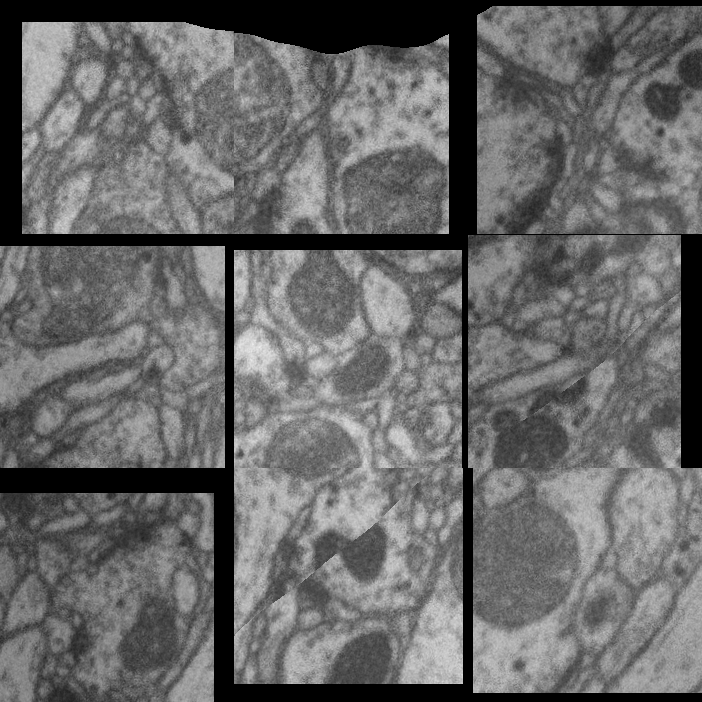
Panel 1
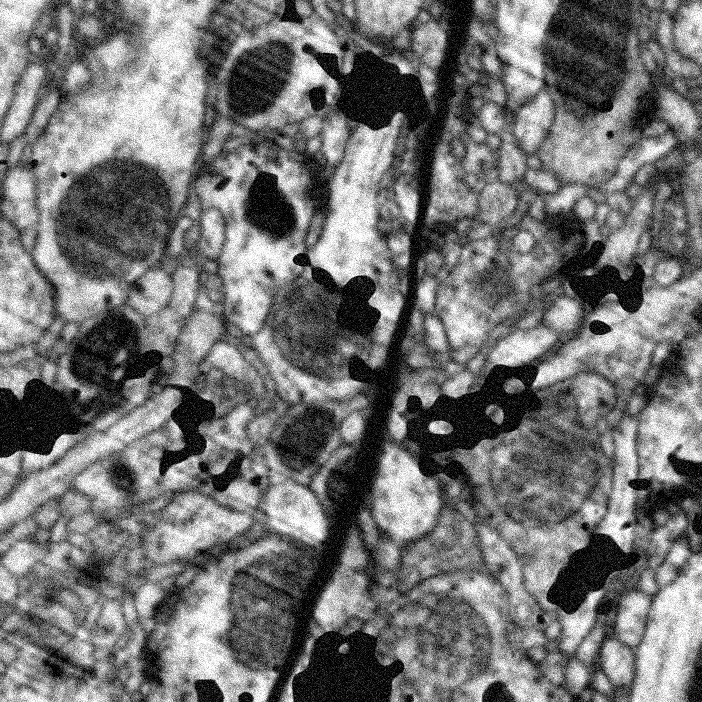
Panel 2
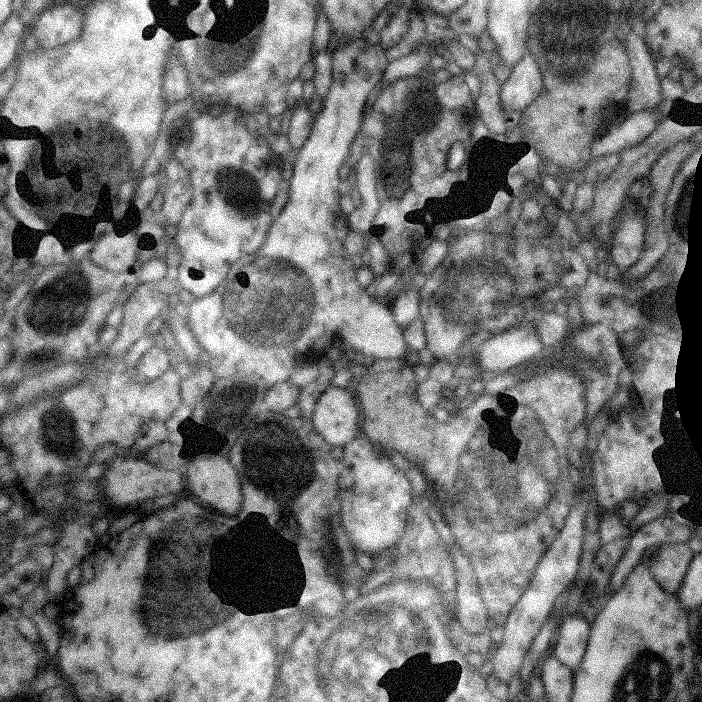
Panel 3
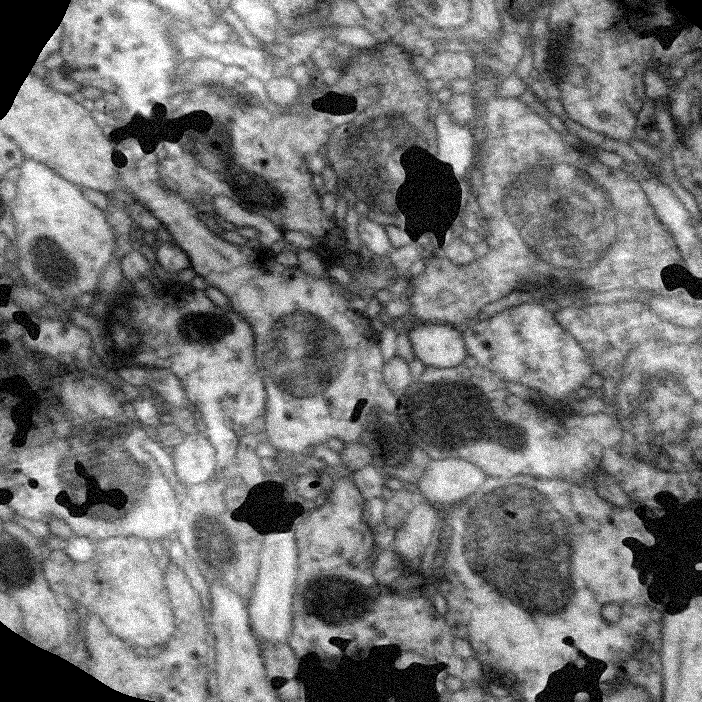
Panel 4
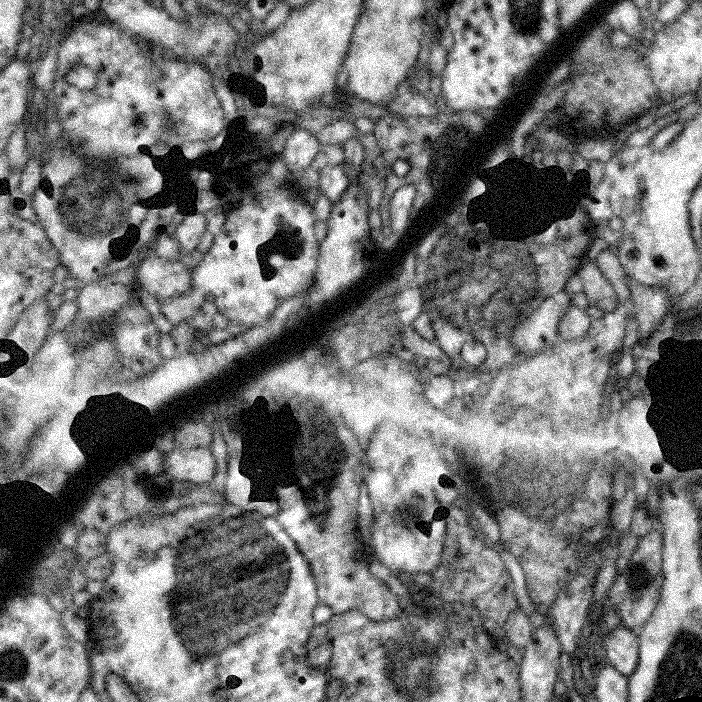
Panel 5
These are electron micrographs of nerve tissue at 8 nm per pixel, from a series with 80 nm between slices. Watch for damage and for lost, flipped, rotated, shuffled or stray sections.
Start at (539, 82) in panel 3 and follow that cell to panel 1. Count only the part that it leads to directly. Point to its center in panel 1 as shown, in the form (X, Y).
(27, 604)

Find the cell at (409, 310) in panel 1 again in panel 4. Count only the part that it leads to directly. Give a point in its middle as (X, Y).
(444, 481)

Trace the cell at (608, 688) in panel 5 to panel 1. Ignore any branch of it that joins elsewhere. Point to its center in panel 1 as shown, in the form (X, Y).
(87, 76)

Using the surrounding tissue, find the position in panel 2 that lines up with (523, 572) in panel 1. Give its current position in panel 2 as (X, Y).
(110, 213)

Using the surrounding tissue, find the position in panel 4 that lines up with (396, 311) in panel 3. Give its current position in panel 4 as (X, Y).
(369, 242)

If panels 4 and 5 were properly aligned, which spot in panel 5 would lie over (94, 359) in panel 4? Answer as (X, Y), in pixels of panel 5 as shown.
(201, 143)

